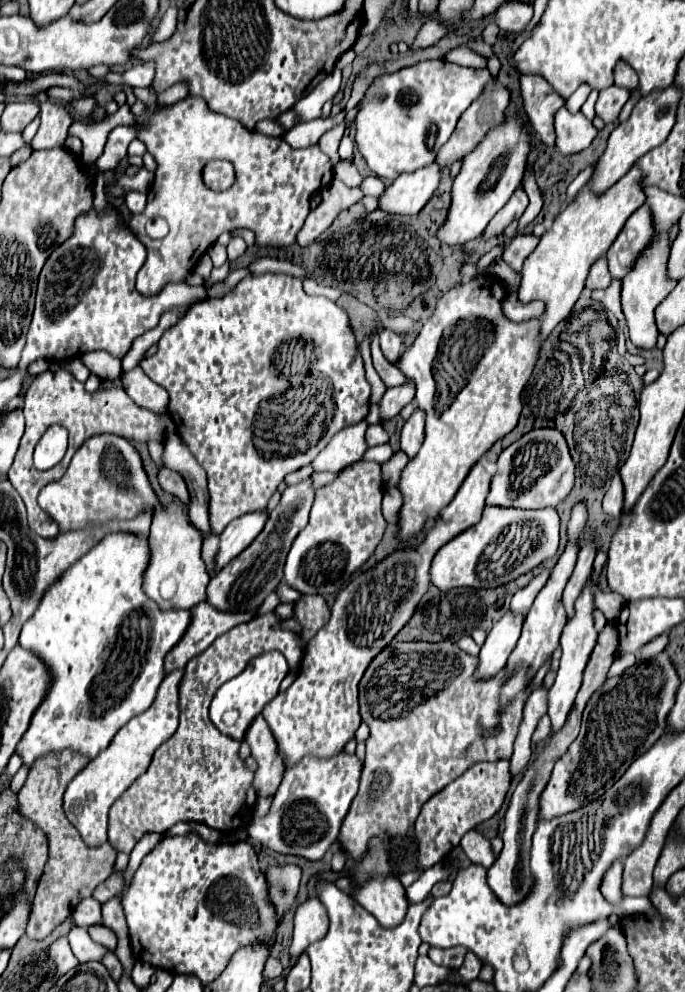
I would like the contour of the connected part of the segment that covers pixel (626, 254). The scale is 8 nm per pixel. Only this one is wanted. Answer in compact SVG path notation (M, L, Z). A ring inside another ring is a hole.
M644 204L628 218L622 232L608 250L612 278L622 280L622 276L626 276L626 272L634 266L634 260L638 260L638 252L650 244L650 236L654 236L654 220L650 220L650 208Z

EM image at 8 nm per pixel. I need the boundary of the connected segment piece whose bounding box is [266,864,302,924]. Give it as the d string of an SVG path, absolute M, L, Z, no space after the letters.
M296 864L274 866L266 872L266 880L270 886L270 900L276 906L278 924L282 922L284 912L288 910L288 906L294 902L294 898L298 894L300 878L302 878L302 870Z

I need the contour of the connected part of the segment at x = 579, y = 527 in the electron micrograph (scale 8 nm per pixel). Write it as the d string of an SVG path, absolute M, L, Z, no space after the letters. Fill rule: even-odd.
M578 502L572 510L572 518L568 522L568 546L564 550L564 554L558 558L554 570L552 570L552 576L548 580L548 584L542 588L542 592L536 596L530 612L526 614L526 622L524 622L524 628L522 628L522 636L518 640L518 646L514 648L514 652L510 654L508 658L508 664L506 668L514 672L514 676L506 682L506 686L502 688L502 704L508 704L520 690L524 690L526 682L538 672L538 668L552 656L552 652L558 648L558 640L560 640L560 634L562 634L562 628L567 623L567 616L562 604L562 593L570 578L570 572L574 570L574 564L576 564L576 556L578 556L578 544L576 544L576 538L580 536L580 532L584 530L586 526L586 520L588 520L588 514L586 514L586 506L582 502Z

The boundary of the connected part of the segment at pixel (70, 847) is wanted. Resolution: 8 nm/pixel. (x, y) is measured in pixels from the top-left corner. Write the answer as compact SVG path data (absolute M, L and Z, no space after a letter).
M50 752L50 756L42 756L42 760L38 760L34 768L30 768L26 782L18 792L20 814L34 820L44 830L50 846L48 864L40 876L34 896L34 910L26 928L26 936L34 940L46 938L58 924L62 924L74 912L74 900L78 906L80 900L88 898L92 890L110 876L118 854L110 844L102 844L96 848L86 846L80 838L80 832L68 822L62 810L62 796L66 786L88 762L90 758L82 756L80 752Z

